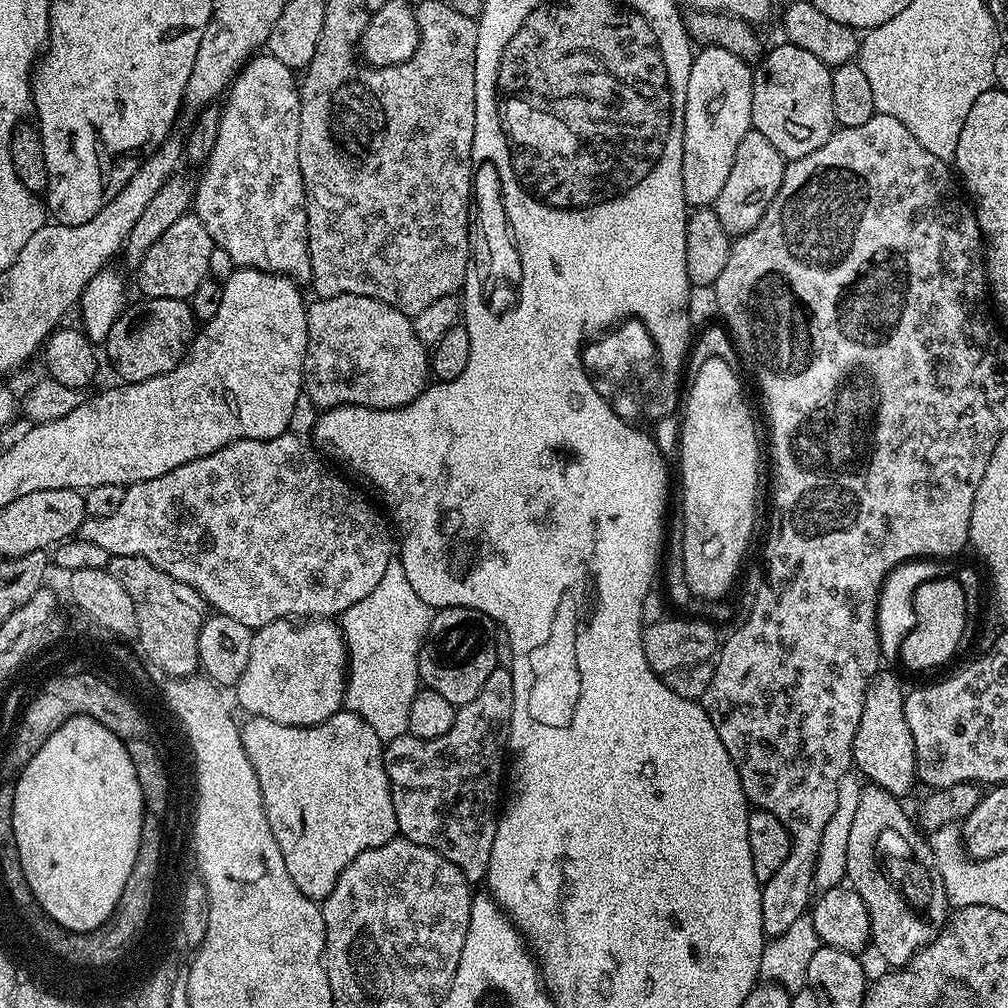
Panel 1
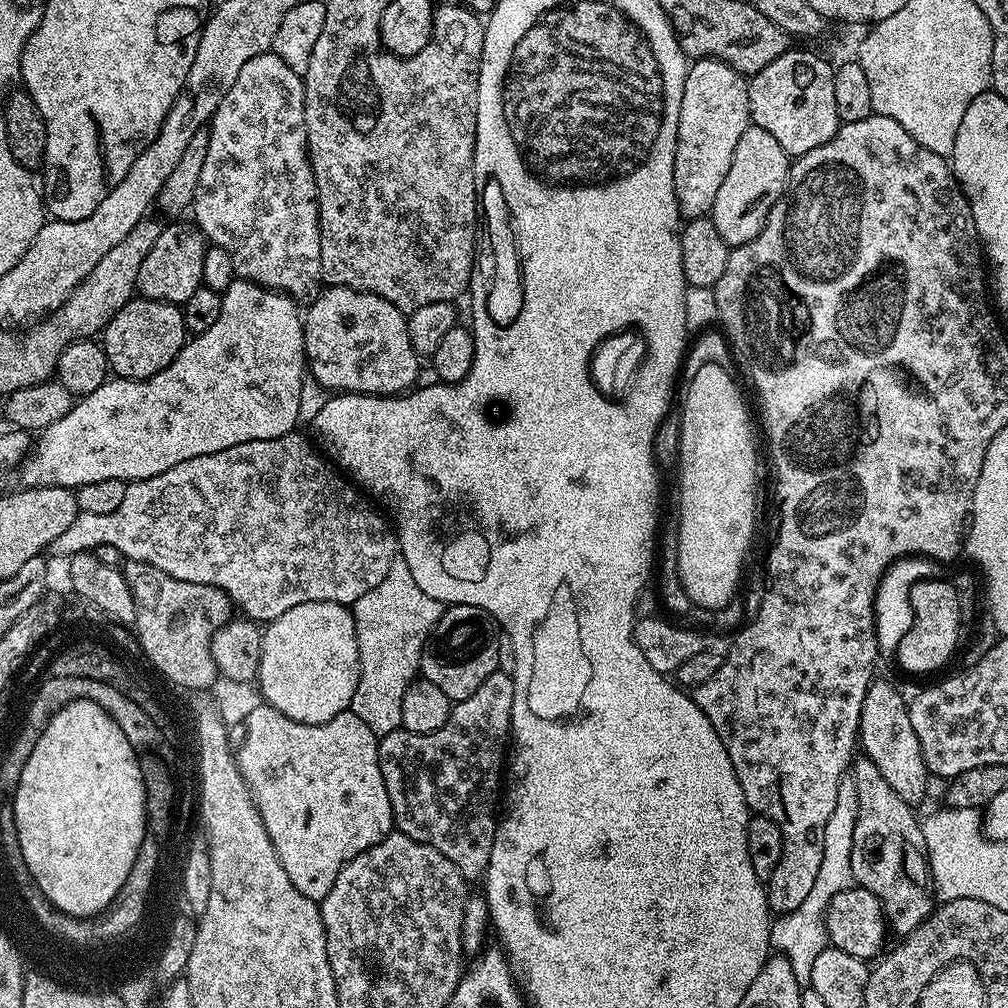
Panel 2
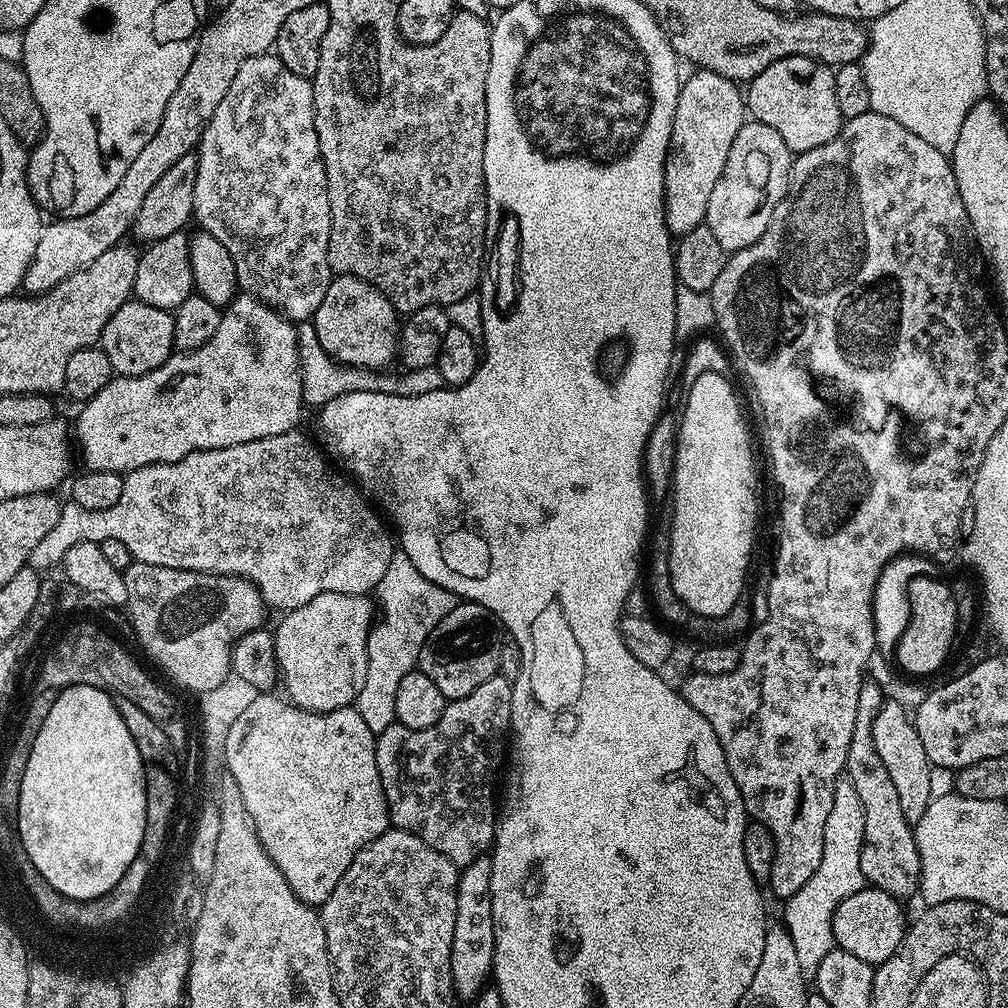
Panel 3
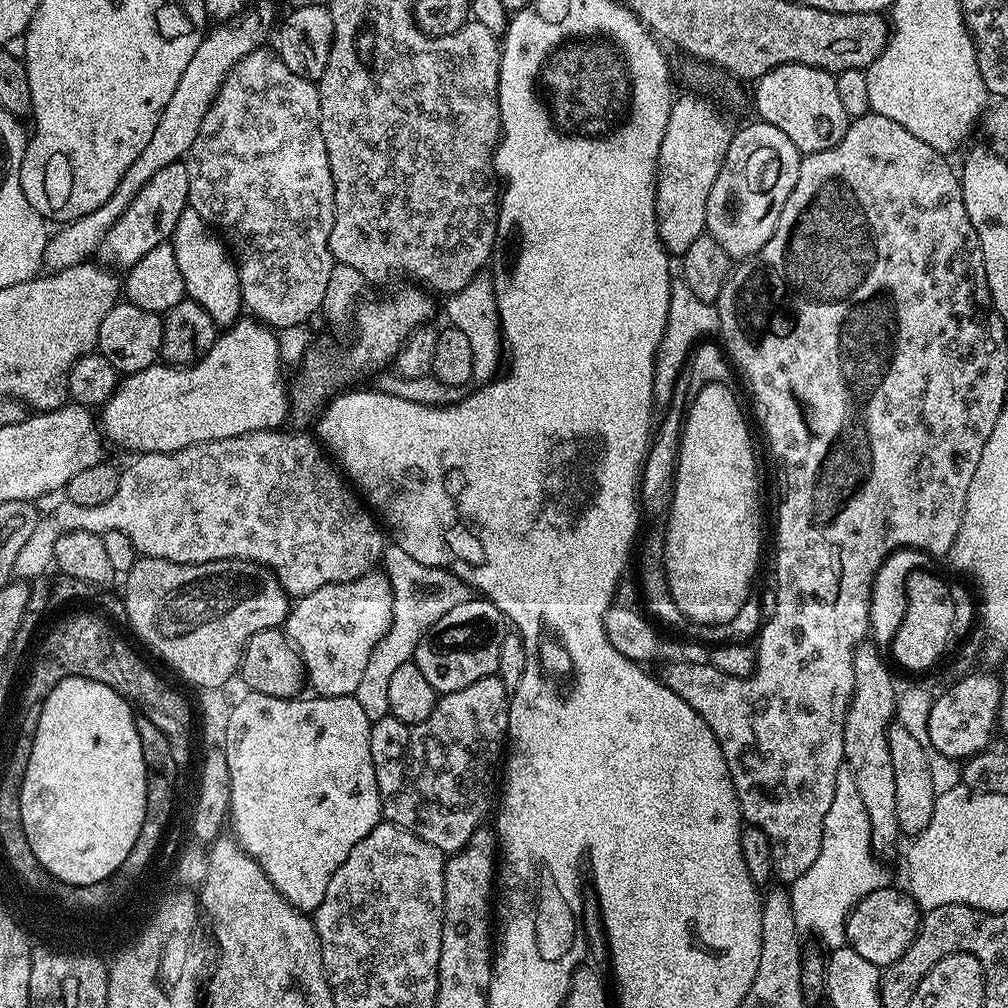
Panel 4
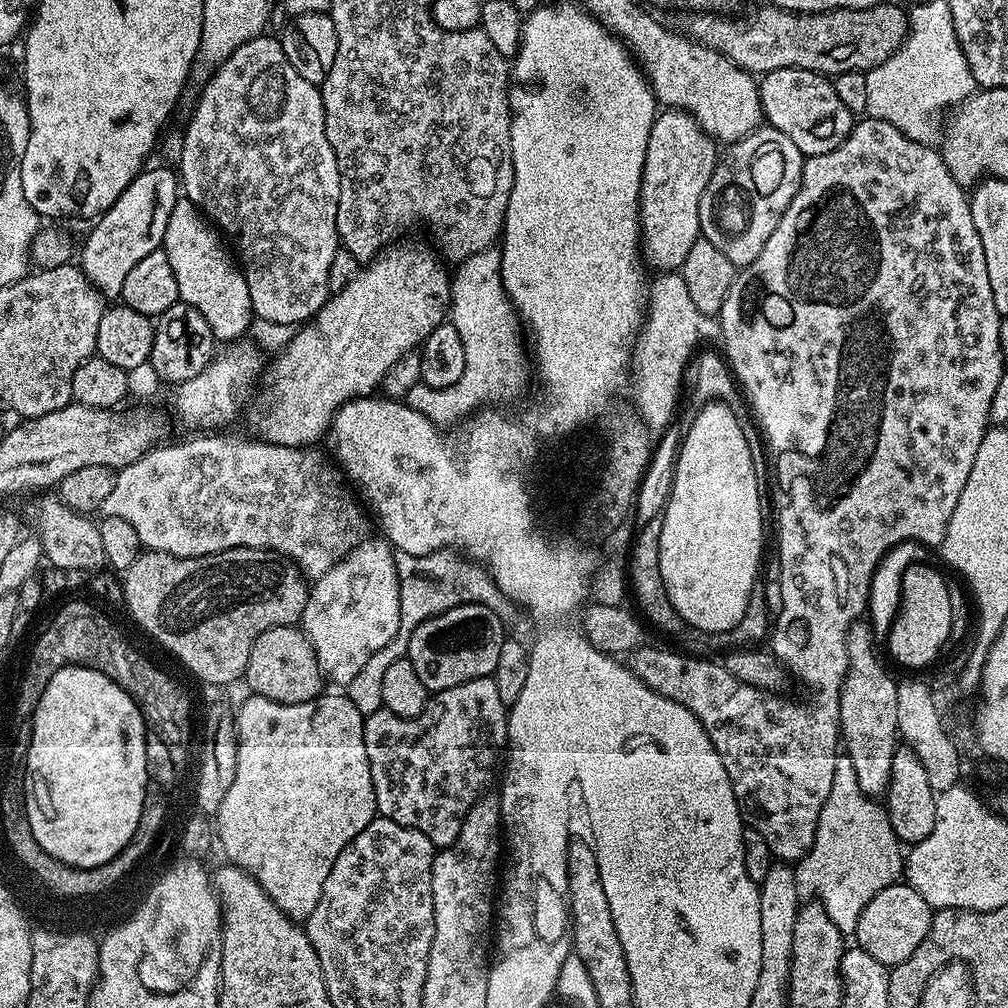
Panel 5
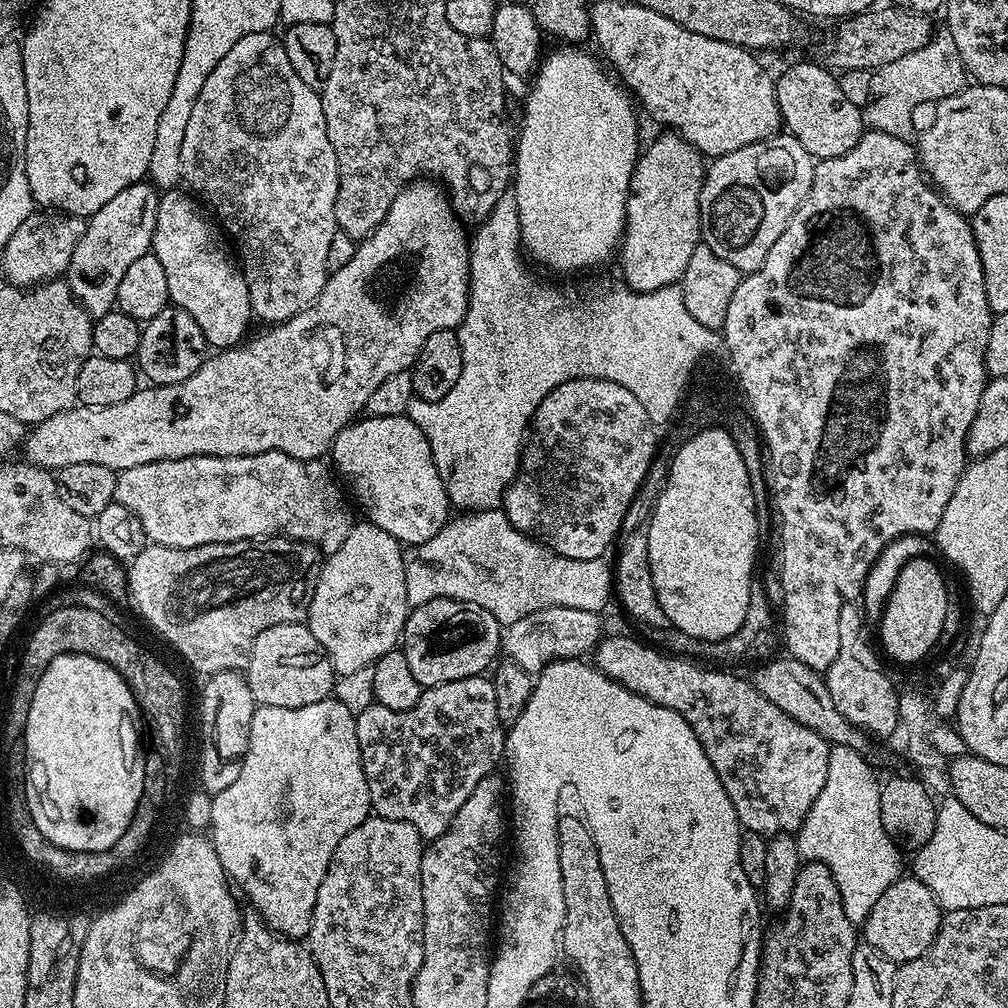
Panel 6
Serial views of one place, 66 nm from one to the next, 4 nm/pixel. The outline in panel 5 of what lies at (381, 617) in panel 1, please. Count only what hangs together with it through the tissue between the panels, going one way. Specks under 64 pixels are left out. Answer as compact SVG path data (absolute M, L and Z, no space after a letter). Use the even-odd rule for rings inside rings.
M452 550L431 552L425 556L396 552L396 569L398 570L398 582L400 583L400 629L396 631L394 638L390 642L386 642L386 646L382 646L382 650L370 654L370 662L366 662L366 666L362 666L362 670L358 670L356 677L346 685L346 694L350 698L350 702L354 702L354 706L358 706L358 710L364 717L374 714L384 707L382 702L382 681L386 674L386 669L392 663L407 657L410 634L429 616L437 616L459 604L481 604L490 610L494 610L497 616L505 622L511 622L515 618L516 612L518 613L517 605L505 595L500 585L492 579L491 575L483 567L480 569L478 565L471 564L471 562L476 562L465 558L463 555L460 555L460 557L455 556L455 554L460 555Z

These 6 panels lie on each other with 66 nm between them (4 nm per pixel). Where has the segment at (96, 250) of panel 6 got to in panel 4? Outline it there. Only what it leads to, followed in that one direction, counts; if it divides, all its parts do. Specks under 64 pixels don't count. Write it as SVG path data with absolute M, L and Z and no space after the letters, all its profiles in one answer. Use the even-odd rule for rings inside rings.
M177 162L162 166L162 170L158 170L158 174L154 174L154 178L150 178L150 182L146 182L146 186L138 190L134 202L126 206L118 222L110 226L106 238L100 244L99 259L113 269L127 270L136 265L142 254L150 254L154 246L169 243L174 234L174 226L178 226L178 218L182 218L185 208L188 207L189 190L187 163Z

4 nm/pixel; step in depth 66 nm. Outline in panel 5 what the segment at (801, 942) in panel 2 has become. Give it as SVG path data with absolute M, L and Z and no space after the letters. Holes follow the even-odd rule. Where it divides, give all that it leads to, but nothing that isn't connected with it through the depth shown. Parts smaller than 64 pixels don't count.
M837 759L834 782L830 782L830 794L820 811L814 842L803 860L795 865L801 897L815 897L834 926L845 934L855 933L866 902L878 890L897 883L904 870L906 856L902 845L890 826L887 811L876 804L879 803L862 790L850 761Z

